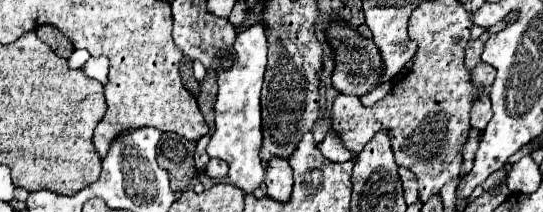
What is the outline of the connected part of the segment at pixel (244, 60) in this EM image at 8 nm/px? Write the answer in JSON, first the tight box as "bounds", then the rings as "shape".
{"bounds":[208,23,266,195],"shape":[[[256,23],[242,31],[234,43],[236,65],[232,71],[218,71],[218,99],[216,99],[216,133],[208,143],[208,155],[230,165],[228,179],[232,185],[252,195],[264,181],[264,165],[260,161],[262,145],[261,89],[266,71],[266,35],[264,25]]]}

